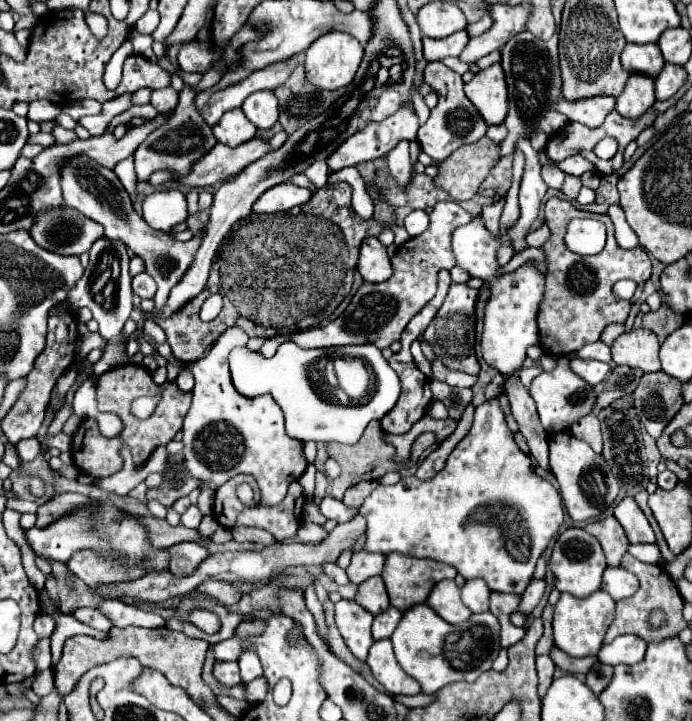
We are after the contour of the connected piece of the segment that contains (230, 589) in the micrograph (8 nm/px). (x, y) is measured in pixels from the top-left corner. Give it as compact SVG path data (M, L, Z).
M207 582L207 584L201 584L197 590L227 606L237 604L243 596L243 592L235 584L229 584L229 582Z

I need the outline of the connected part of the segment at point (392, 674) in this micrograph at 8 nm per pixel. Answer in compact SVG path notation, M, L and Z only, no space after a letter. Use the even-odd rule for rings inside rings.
M377 640L373 642L369 650L367 664L375 676L377 682L383 684L383 688L389 694L405 694L405 696L415 696L421 692L421 686L417 680L407 676L399 662L395 660L391 640Z

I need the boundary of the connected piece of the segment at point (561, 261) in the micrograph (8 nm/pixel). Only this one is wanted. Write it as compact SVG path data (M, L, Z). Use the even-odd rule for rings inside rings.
M551 198L545 204L545 220L551 230L549 240L541 246L545 254L545 294L539 304L539 346L545 354L563 356L581 350L589 342L597 342L605 326L613 322L625 322L629 316L629 300L621 300L613 294L613 284L617 280L629 278L639 284L651 276L651 260L643 248L623 250L615 236L613 224L607 214L591 214L577 210L571 202ZM575 216L589 216L605 222L607 226L607 246L597 256L577 256L565 248L563 234L565 226Z

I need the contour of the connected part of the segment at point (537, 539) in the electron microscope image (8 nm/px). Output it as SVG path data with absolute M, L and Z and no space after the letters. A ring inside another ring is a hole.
M495 398L475 408L475 422L469 434L451 452L441 472L427 482L409 476L393 486L379 486L369 494L359 512L367 518L365 548L369 552L401 552L415 558L435 558L457 568L465 580L483 578L489 590L513 594L525 592L537 558L563 524L563 502L557 488L531 472L531 460L517 448Z

